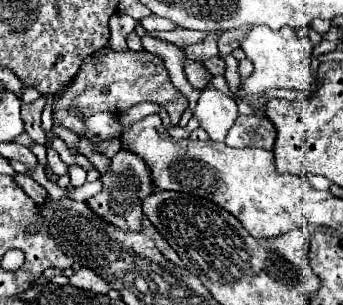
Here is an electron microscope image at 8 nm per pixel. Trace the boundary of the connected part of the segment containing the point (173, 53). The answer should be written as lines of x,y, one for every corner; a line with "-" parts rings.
144,35
144,37
142,37
142,45
144,45
146,51
150,51
152,55
156,55
156,57
160,57
160,59
164,61
172,85
188,99
190,109
194,109
200,91
196,91
196,89
186,81
186,75
184,75
184,69
182,69
182,63
184,63
184,59
186,59
184,51
182,51
180,47
172,45
172,43
154,39
154,37
150,37
150,35

